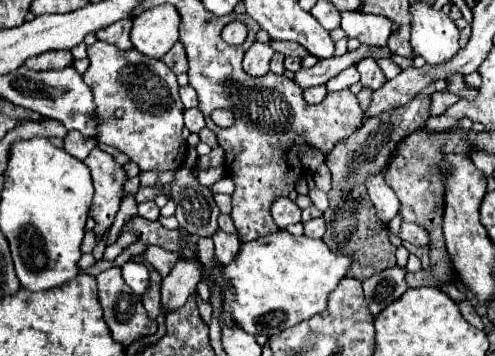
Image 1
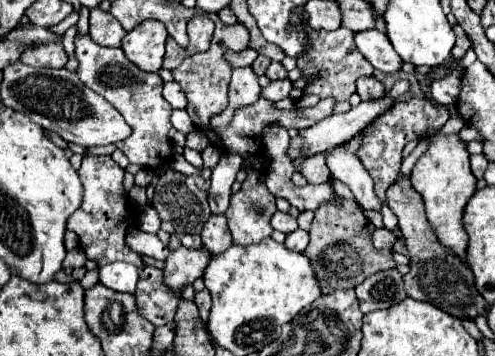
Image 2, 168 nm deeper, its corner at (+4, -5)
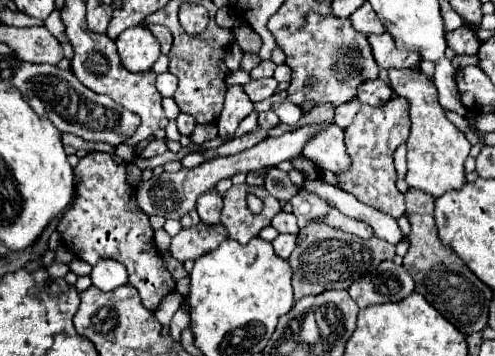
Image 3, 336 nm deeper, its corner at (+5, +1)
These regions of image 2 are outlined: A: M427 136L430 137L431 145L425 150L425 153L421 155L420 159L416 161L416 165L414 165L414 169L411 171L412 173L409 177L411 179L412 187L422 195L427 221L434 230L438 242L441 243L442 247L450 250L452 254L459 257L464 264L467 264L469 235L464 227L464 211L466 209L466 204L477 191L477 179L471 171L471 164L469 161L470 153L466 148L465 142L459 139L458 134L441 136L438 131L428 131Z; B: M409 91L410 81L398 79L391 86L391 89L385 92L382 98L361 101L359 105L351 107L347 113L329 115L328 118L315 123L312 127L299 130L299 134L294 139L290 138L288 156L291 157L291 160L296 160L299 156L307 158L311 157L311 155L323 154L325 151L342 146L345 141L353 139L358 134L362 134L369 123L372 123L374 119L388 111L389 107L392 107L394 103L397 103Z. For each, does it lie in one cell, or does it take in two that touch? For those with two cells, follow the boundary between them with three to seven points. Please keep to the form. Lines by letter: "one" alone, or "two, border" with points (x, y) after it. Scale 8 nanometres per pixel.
A: one
B: one

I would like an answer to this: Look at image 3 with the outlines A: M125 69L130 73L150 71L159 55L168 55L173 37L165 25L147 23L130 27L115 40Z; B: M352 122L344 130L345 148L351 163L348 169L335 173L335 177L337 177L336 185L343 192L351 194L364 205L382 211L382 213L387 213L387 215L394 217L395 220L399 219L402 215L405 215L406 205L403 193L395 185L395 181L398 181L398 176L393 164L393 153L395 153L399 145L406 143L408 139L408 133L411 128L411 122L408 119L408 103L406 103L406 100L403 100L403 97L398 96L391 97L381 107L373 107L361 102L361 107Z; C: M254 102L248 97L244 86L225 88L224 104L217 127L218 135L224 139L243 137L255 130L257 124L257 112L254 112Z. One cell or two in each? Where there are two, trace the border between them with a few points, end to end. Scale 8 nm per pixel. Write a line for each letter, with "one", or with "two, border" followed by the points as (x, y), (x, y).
A: two, border (144, 24), (159, 44), (162, 53)
B: one
C: two, border (253, 112), (236, 127), (232, 137)

